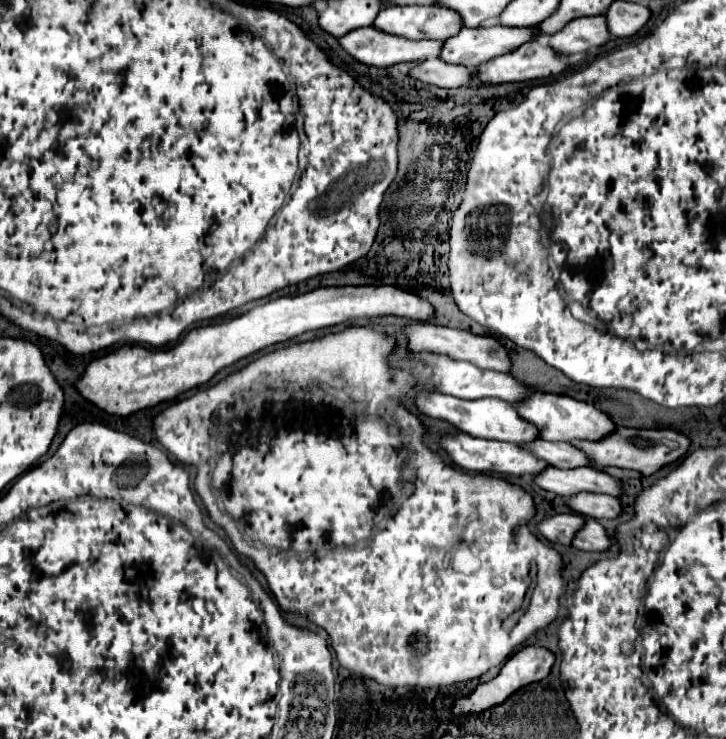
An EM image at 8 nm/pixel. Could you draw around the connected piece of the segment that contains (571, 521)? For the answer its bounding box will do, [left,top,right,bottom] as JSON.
[538,514,586,546]

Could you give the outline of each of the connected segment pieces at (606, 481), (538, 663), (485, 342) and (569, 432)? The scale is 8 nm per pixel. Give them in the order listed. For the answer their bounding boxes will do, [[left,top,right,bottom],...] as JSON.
[[536,468,624,498],[454,646,556,714],[406,322,512,372],[516,392,616,442]]

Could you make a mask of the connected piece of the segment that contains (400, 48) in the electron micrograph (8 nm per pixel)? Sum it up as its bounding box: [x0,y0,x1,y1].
[340,26,444,68]

